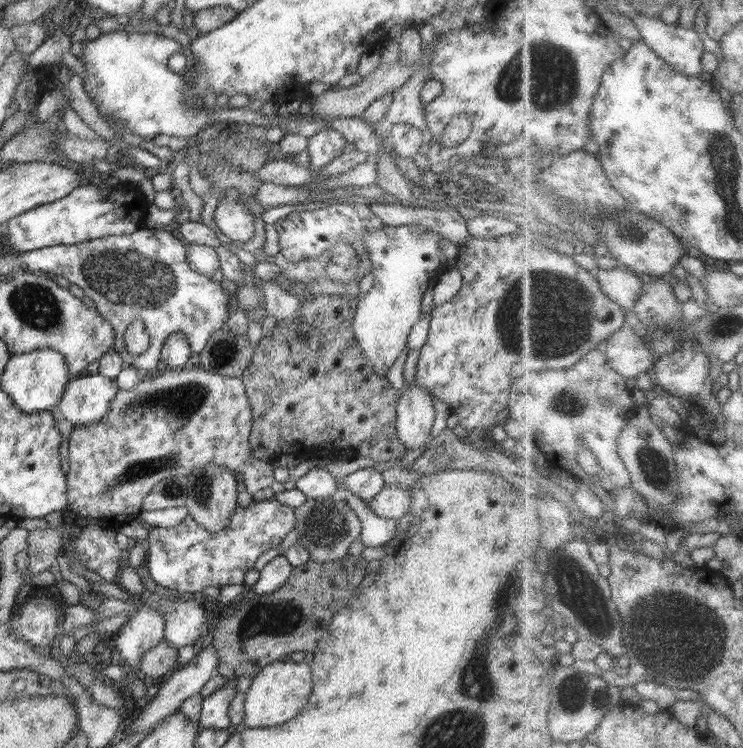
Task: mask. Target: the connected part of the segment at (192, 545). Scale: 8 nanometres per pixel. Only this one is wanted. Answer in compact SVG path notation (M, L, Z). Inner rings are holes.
M274 497L259 502L253 500L246 507L238 505L220 533L210 533L188 515L178 526L154 527L143 540L148 574L157 585L181 596L192 593L199 596L208 586L242 584L246 572L254 569L256 560L271 548L279 547L294 524L294 509Z

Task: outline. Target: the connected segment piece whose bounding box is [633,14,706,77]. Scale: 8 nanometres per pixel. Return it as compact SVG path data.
M636 14L633 18L643 40L653 49L665 58L670 64L673 64L682 74L688 76L700 77L705 70L703 58L706 52L702 35L696 28L684 28L679 24L666 24L660 17L652 17L648 14Z

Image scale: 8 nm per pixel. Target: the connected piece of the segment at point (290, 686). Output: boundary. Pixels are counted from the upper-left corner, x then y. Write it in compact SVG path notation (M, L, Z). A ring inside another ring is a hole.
M288 658L264 666L252 679L244 702L243 722L249 728L276 727L292 720L306 706L312 692L313 675L309 664L296 663Z

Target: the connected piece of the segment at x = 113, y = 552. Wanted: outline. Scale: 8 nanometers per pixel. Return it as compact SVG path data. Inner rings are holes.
M90 524L80 529L74 538L74 554L84 566L96 574L103 576L105 581L113 582L120 570L122 550L116 542L117 531L110 527Z

